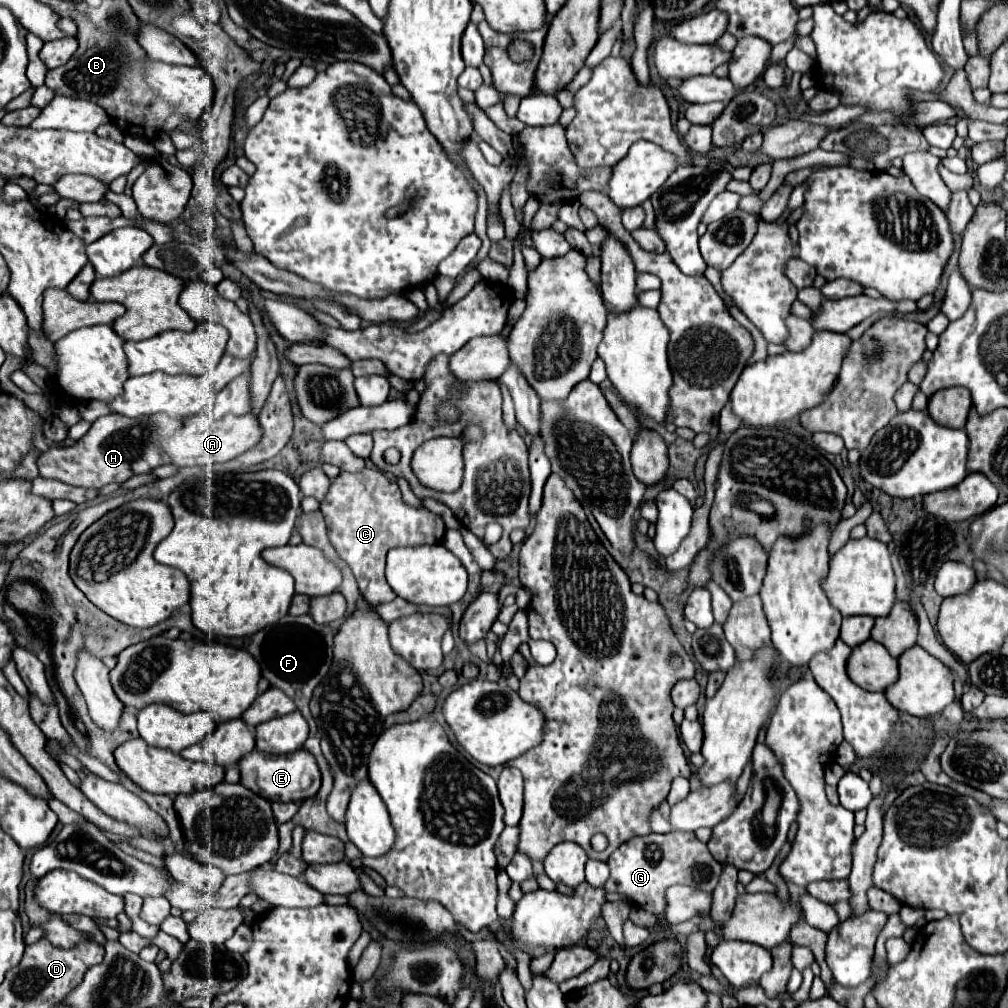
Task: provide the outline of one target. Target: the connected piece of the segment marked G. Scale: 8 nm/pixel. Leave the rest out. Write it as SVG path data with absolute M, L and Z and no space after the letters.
M670 831L664 835L648 833L642 837L632 837L610 855L608 867L610 867L610 879L606 881L604 889L616 889L634 907L654 915L664 915L666 909L664 893L668 887L682 883L712 893L722 875L722 863L718 863L710 855L708 847L700 843L694 833L678 833L678 831Z

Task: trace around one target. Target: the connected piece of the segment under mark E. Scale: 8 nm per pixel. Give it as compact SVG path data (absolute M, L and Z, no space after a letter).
M254 749L238 761L238 767L242 777L240 783L268 801L304 801L314 797L320 789L320 769L312 753L306 749L298 749L288 755L270 755Z

